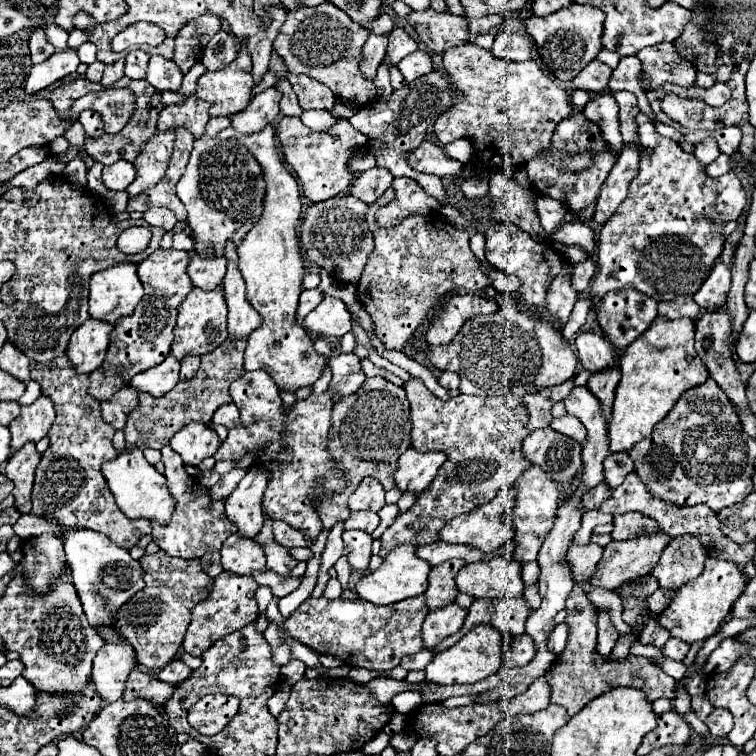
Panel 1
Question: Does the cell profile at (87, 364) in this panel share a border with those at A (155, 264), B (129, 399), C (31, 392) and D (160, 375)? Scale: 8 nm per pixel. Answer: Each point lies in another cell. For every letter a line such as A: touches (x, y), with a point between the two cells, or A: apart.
A: touches (106, 351)
B: apart
C: apart
D: apart

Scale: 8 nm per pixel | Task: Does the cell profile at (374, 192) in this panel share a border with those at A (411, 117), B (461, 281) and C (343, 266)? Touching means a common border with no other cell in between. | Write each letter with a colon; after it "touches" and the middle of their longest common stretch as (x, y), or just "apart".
A: touches (386, 169)
B: touches (381, 196)
C: touches (358, 199)

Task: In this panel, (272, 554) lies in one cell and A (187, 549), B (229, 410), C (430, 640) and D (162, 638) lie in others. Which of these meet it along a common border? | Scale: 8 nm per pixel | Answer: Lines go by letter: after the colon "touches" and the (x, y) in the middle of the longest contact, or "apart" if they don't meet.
A: apart
B: apart
C: apart
D: apart

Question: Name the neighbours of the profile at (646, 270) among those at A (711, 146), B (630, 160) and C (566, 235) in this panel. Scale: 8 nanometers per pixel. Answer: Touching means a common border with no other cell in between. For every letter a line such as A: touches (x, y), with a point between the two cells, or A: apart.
A: touches (698, 160)
B: touches (628, 192)
C: touches (594, 249)

